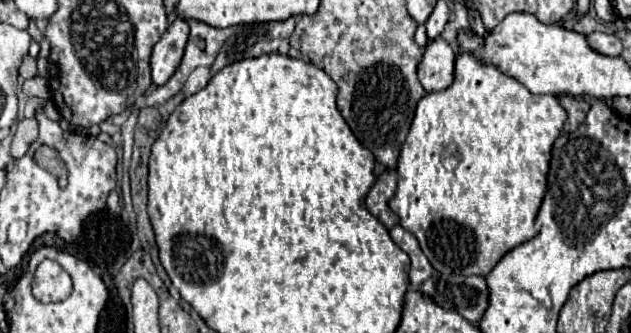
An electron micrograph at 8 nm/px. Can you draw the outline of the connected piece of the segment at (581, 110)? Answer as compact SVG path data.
M559 95L557 99L559 99L561 107L567 111L567 121L563 125L563 133L575 131L583 123L583 119L589 111L589 103L585 99L579 99L573 95Z

